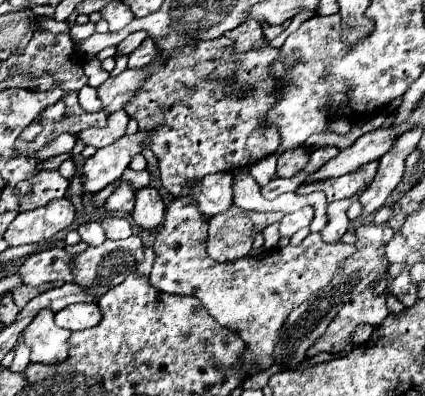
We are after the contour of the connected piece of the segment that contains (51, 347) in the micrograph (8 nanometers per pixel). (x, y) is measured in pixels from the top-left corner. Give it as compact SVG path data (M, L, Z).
M41 310L25 328L23 342L31 348L31 362L59 364L67 360L67 340L71 332L55 324L51 310Z

